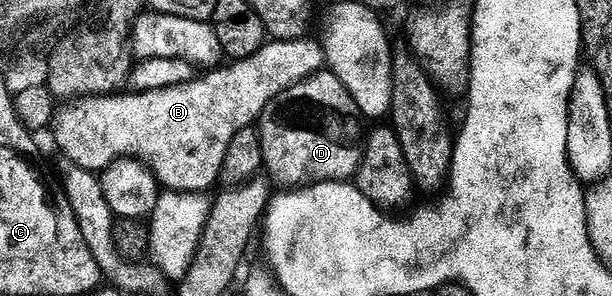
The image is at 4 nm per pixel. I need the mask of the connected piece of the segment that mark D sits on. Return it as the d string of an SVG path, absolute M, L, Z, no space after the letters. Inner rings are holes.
M329 70L302 80L285 94L277 105L278 113L271 120L263 119L260 124L265 169L269 175L282 183L282 186L305 186L323 180L349 181L362 165L364 147L363 117L360 115L352 94Z

